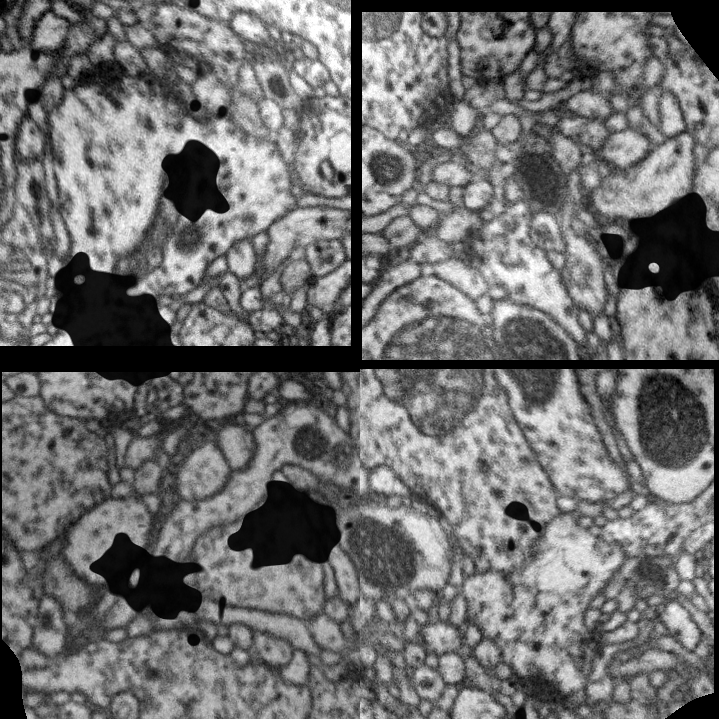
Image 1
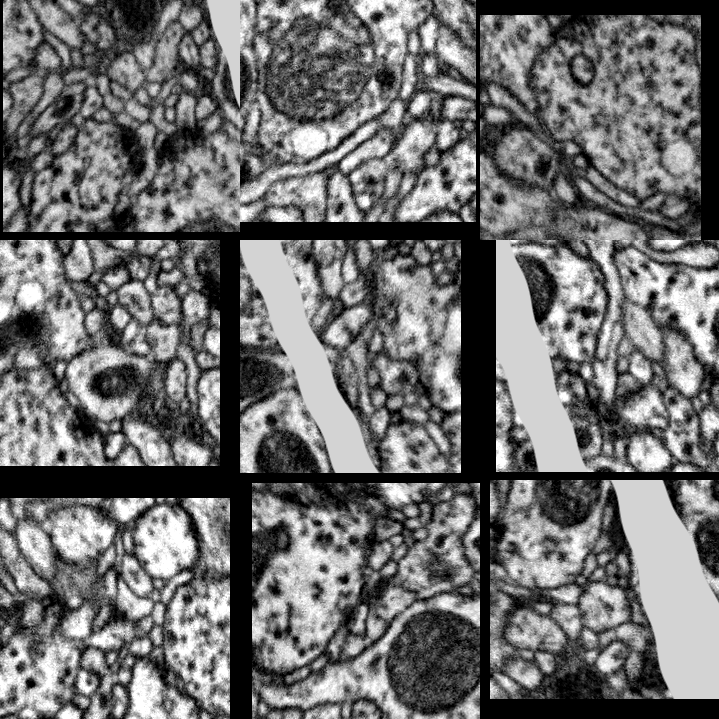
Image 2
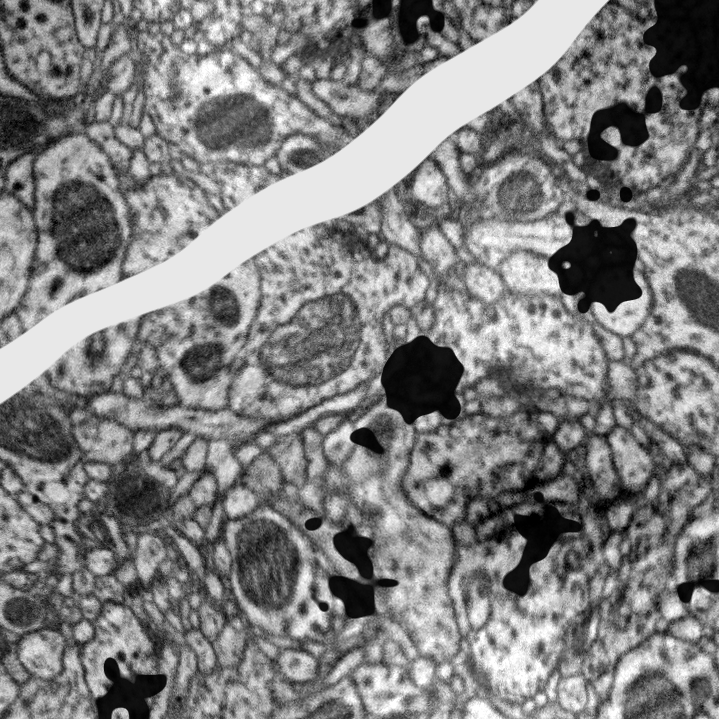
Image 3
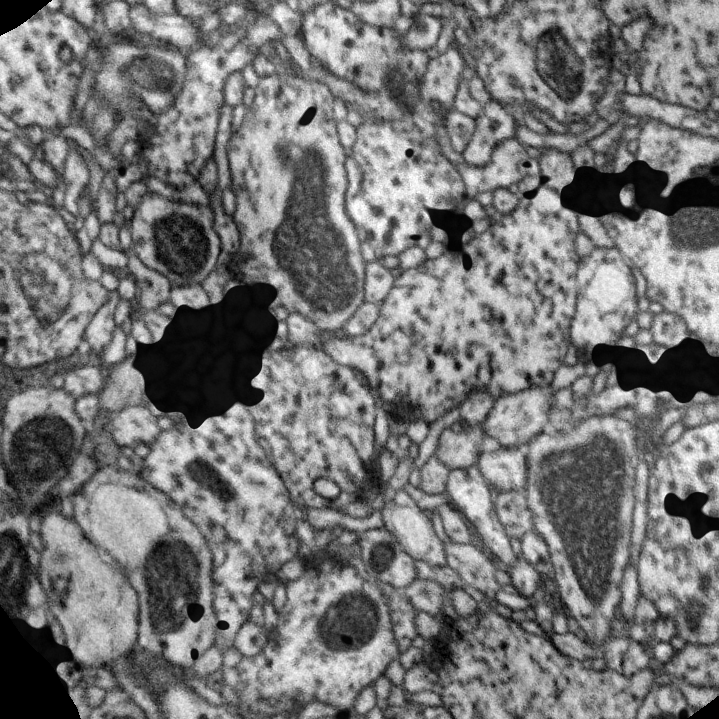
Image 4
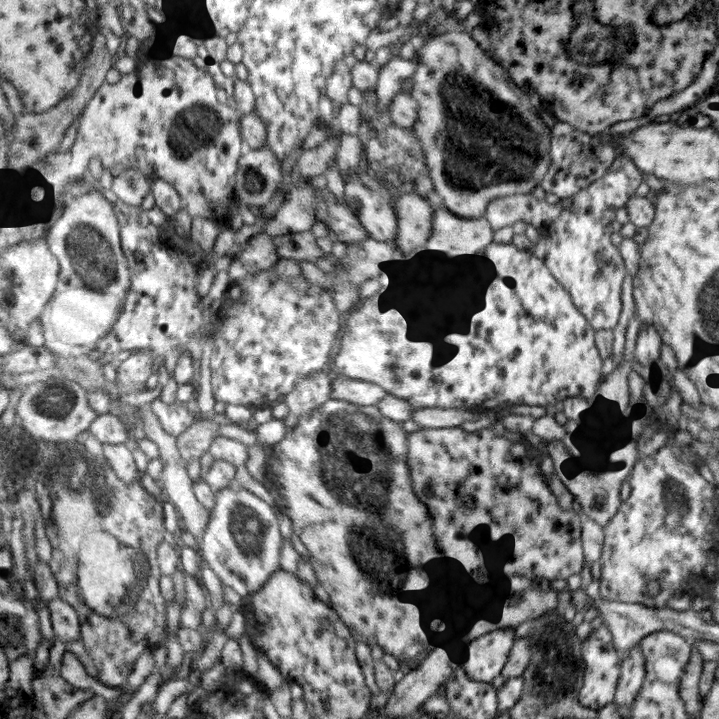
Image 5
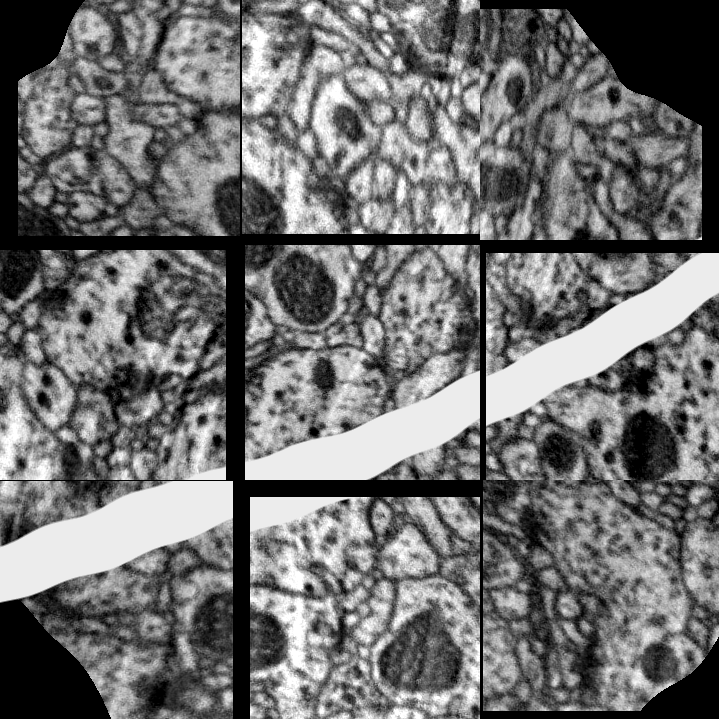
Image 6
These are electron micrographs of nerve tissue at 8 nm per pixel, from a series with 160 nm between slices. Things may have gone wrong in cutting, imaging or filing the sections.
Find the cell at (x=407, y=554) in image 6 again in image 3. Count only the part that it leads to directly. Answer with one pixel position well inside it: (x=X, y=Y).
(x=527, y=274)

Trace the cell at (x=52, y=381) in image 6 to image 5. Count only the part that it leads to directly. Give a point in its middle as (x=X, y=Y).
(x=599, y=493)

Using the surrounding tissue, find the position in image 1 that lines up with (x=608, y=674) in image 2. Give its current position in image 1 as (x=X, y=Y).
(x=538, y=216)

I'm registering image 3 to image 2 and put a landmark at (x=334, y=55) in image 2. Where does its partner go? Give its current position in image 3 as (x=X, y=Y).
(x=329, y=334)

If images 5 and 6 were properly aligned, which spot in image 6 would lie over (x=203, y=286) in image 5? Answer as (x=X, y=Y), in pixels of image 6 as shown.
(x=504, y=326)

